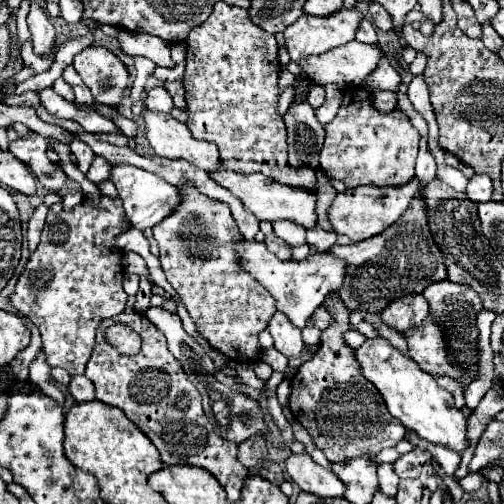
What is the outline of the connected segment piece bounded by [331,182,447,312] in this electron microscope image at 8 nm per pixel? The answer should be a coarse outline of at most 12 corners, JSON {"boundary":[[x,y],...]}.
{"boundary":[[423,202],[363,242],[331,248],[349,266],[347,310],[381,312],[447,278]]}

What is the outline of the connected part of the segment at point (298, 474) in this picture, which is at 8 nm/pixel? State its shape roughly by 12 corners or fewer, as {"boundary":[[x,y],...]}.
{"boundary":[[305,452],[285,472],[303,492],[343,496],[343,482]]}

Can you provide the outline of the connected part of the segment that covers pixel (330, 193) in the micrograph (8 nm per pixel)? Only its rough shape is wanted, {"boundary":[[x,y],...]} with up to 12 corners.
{"boundary":[[319,168],[317,222],[323,230],[333,232],[327,222],[327,210],[337,196],[329,176]]}

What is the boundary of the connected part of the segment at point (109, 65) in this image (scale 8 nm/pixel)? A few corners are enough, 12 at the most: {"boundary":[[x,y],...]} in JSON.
{"boundary":[[89,46],[73,68],[97,102],[115,106],[129,74],[109,50]]}

